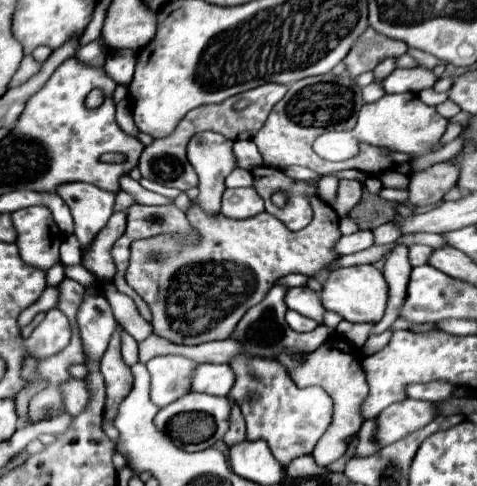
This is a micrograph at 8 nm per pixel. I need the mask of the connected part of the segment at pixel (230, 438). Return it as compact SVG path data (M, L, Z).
M233 404L233 408L231 408L231 428L225 434L223 442L231 448L233 444L239 444L241 440L245 440L245 420L241 416L241 410Z

